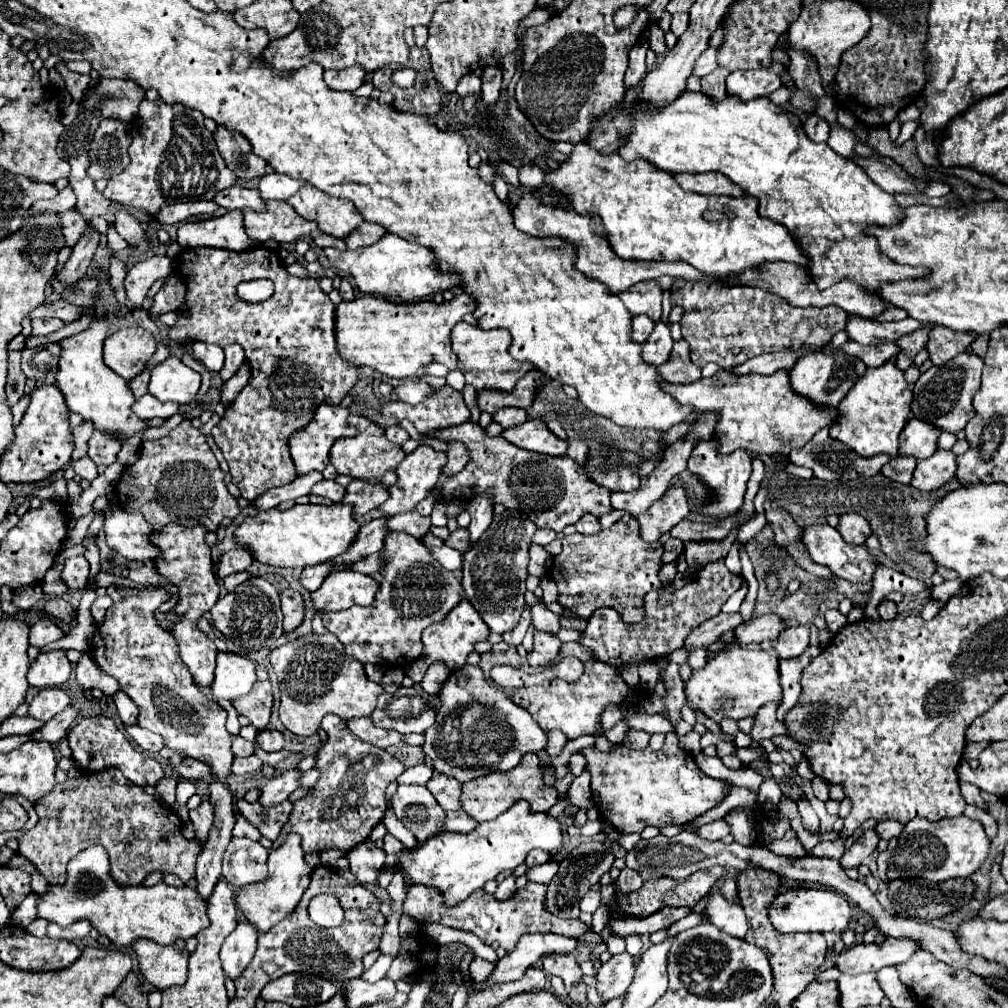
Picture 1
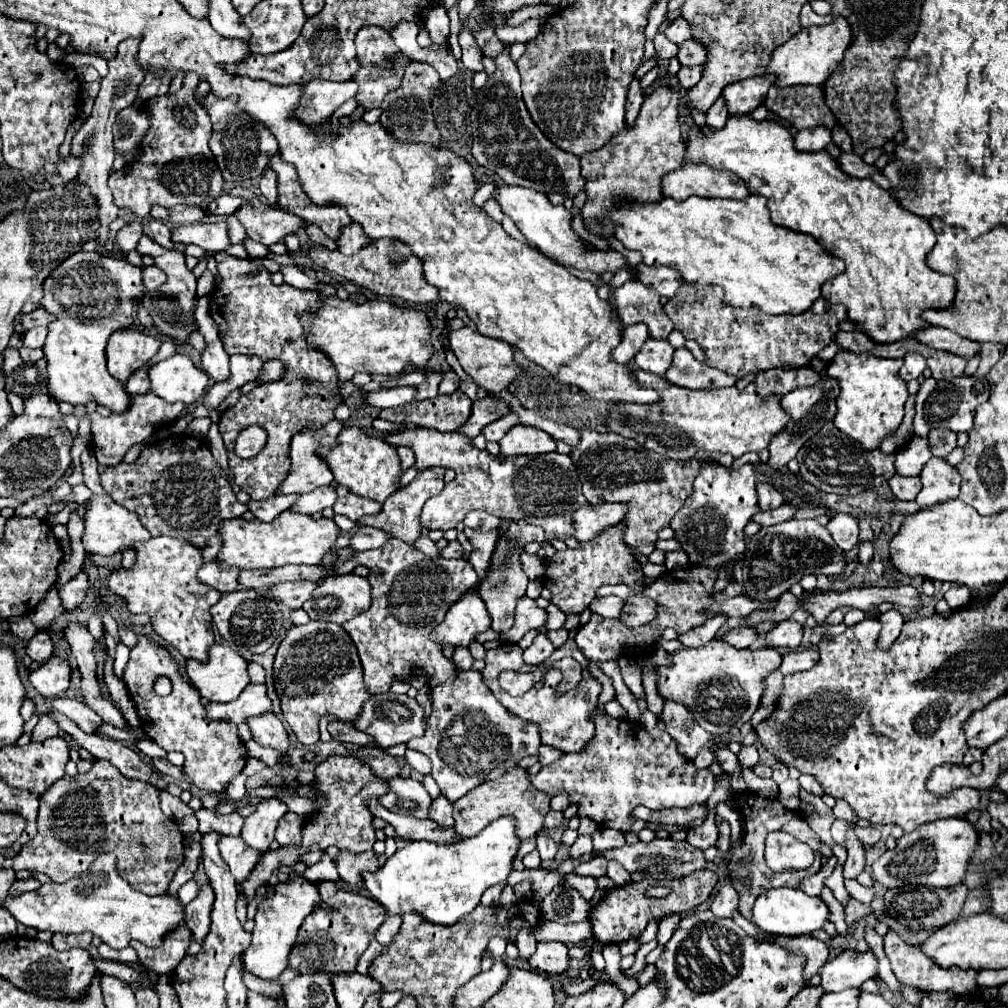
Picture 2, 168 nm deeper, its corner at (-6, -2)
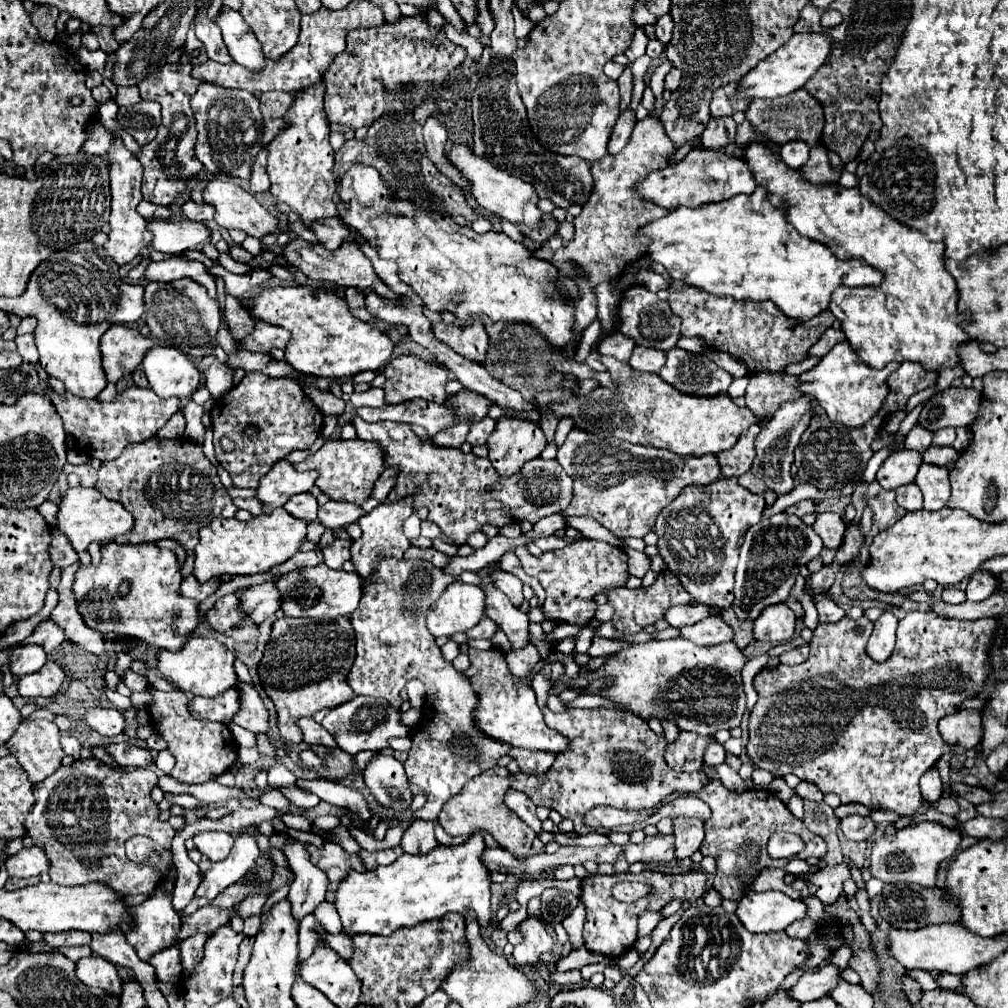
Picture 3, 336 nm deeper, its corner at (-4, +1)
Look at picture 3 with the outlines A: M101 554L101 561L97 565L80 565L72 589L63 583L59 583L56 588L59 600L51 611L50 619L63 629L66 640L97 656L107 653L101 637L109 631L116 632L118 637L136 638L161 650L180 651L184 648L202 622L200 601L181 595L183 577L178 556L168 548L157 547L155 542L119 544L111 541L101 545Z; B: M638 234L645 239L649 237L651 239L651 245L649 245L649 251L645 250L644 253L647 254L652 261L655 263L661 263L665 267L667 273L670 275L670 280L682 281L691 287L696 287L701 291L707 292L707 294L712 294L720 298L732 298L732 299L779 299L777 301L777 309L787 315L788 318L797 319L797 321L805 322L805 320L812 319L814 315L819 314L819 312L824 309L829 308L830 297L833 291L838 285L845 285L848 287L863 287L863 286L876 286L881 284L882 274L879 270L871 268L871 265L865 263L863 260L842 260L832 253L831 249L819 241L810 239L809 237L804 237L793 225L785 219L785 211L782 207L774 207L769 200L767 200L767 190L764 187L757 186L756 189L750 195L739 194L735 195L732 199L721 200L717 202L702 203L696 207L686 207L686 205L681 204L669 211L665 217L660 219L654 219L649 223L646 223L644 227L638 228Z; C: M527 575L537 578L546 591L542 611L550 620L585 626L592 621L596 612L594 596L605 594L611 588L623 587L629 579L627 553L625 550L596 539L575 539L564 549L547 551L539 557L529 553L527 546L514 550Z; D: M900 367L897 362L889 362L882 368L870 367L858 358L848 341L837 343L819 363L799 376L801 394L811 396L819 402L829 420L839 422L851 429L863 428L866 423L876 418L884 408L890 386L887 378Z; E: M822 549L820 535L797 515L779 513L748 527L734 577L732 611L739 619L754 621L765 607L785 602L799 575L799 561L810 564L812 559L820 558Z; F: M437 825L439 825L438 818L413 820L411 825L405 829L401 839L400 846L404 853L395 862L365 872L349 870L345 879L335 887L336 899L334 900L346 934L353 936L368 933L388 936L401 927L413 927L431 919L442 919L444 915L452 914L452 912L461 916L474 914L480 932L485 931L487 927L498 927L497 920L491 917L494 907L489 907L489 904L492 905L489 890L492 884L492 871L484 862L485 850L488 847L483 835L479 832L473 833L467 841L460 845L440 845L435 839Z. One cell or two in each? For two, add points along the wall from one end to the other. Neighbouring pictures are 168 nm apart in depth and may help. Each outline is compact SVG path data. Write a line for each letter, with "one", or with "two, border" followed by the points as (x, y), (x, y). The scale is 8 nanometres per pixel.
A: two, border (72, 588), (82, 620), (87, 626), (101, 634)
B: one
C: one
D: one
E: one
F: two, border (439, 845), (437, 844), (425, 853), (404, 852)

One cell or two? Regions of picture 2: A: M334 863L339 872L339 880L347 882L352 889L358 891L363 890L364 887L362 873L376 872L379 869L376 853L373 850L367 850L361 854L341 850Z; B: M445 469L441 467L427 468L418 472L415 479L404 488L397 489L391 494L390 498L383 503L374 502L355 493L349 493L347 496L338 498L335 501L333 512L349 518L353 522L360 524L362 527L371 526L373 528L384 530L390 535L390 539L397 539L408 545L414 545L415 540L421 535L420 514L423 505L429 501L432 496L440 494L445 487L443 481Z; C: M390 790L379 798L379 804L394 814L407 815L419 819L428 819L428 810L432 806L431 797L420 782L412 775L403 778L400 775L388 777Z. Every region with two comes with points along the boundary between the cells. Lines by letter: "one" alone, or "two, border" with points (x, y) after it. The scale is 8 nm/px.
A: one
B: two, border (382, 503), (380, 510), (376, 514), (363, 515), (356, 522)
C: one

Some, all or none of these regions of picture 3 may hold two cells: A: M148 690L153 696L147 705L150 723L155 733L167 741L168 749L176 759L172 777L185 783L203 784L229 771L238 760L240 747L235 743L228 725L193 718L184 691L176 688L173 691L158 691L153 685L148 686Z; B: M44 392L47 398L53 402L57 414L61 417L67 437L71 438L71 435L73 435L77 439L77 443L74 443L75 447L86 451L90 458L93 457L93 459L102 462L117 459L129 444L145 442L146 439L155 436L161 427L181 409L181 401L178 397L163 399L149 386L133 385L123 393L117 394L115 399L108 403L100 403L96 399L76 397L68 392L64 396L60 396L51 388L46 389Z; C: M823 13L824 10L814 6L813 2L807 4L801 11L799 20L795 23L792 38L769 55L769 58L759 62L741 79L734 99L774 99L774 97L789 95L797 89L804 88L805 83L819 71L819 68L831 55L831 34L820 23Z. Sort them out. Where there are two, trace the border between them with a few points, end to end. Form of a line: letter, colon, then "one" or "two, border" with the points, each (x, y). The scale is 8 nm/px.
A: one
B: one
C: two, border (826, 29), (822, 31), (794, 32)

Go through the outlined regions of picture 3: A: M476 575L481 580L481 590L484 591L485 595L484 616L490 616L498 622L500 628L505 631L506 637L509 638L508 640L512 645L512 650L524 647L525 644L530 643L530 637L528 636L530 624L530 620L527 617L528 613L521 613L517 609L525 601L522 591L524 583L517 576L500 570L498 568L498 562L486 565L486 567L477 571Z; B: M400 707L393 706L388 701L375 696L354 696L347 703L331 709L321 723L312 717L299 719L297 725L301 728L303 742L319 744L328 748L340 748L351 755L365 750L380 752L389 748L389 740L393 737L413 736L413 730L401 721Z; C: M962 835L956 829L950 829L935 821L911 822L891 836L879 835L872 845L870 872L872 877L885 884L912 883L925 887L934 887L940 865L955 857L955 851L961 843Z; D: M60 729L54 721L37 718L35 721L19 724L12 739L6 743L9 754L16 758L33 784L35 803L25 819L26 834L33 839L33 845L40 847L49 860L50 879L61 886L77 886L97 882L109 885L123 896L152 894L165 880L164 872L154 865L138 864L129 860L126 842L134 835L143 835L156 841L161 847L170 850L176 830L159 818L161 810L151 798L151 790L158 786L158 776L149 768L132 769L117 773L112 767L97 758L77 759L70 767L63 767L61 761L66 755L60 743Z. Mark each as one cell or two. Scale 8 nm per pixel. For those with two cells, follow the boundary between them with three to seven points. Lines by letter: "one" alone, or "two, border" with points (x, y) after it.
A: two, border (498, 568), (494, 572), (495, 585), (517, 607)
B: two, border (320, 724), (335, 737), (338, 747)
C: one
D: two, border (62, 766), (57, 768), (43, 781), (33, 785)

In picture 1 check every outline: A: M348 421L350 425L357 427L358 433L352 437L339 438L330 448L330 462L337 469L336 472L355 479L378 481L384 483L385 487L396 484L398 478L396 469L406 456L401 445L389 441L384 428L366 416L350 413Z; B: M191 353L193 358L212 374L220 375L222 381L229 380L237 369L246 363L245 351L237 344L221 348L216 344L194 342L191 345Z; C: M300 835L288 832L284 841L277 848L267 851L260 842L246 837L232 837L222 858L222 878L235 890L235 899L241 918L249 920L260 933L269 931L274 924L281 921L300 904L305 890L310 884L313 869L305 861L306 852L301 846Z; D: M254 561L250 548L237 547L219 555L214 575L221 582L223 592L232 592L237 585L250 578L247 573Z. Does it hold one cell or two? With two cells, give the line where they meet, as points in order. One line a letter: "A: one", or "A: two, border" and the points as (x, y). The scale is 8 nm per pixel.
A: one
B: two, border (224, 348), (223, 362), (218, 373)
C: two, border (269, 851), (265, 861), (267, 867), (265, 878), (257, 883), (238, 887), (235, 890)
D: two, border (246, 571), (241, 570), (229, 573), (220, 581)

